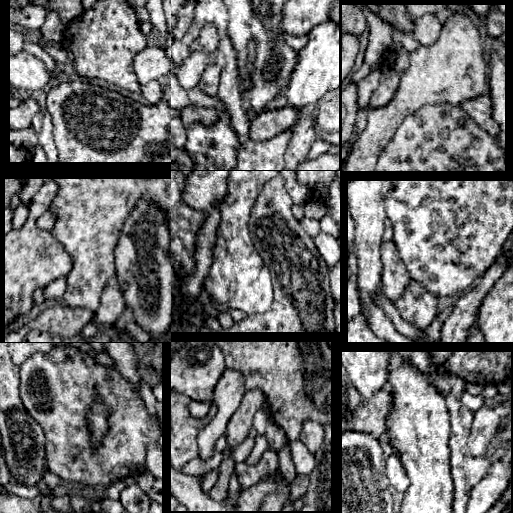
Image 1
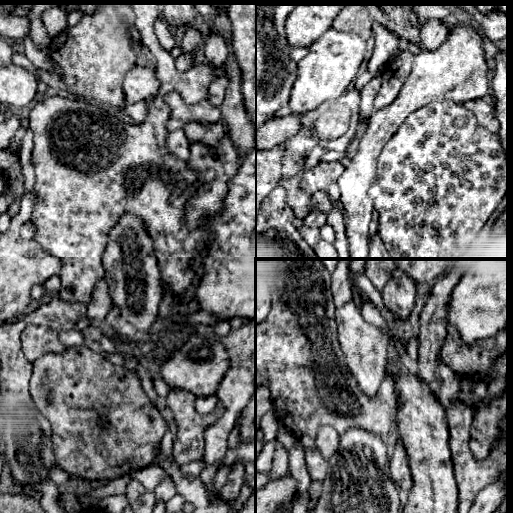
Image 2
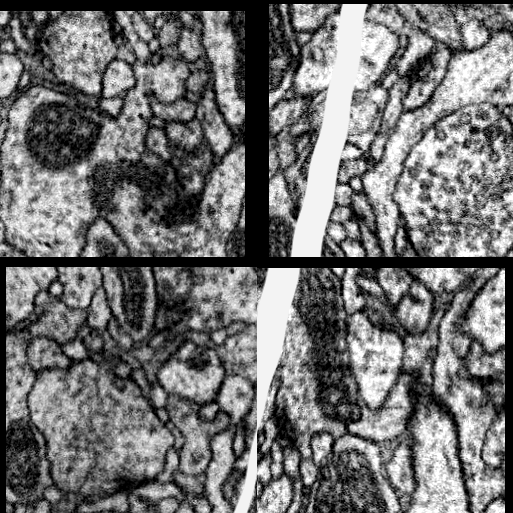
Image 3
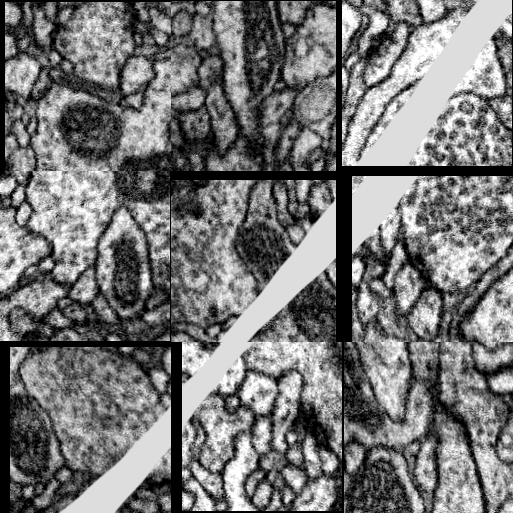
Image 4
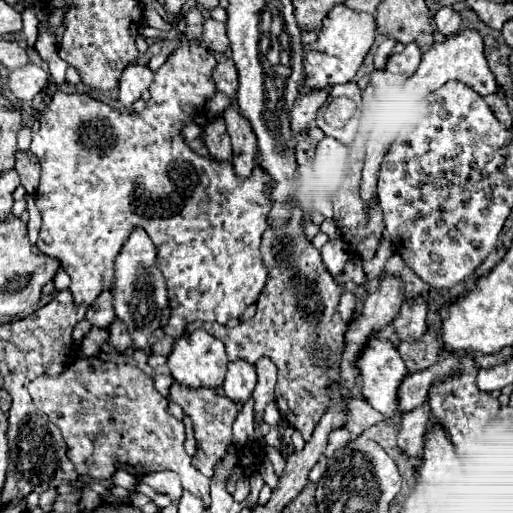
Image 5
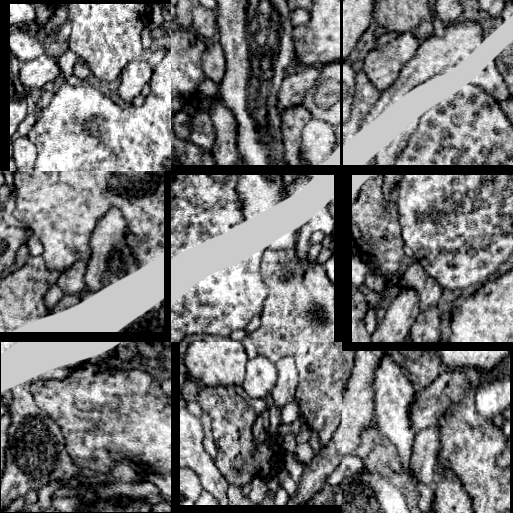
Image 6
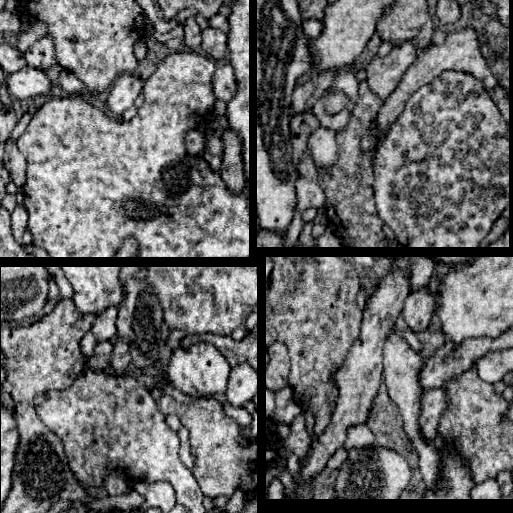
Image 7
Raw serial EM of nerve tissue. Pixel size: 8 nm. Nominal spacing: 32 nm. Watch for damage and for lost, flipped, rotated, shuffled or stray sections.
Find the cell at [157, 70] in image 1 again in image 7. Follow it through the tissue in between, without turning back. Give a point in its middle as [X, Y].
[122, 96]

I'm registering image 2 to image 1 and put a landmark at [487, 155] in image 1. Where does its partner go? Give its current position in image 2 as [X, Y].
[484, 150]

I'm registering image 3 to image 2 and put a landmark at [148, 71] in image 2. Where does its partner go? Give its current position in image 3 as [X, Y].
[127, 63]

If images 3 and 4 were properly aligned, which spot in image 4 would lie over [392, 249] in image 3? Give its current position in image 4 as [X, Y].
[389, 261]

